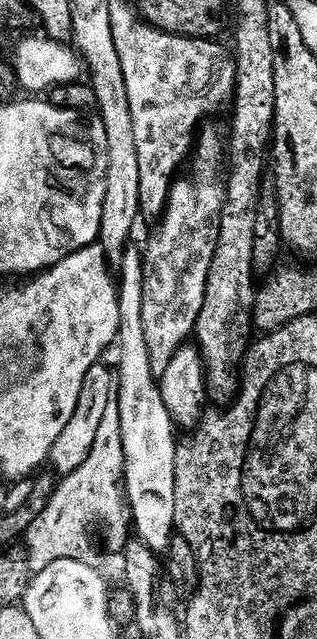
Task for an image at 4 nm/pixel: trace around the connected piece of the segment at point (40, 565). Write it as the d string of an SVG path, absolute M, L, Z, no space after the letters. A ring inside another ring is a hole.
M116 403L107 407L103 421L97 428L93 449L90 450L86 462L61 482L52 500L39 515L38 521L23 536L23 544L25 543L29 548L29 556L27 556L29 565L37 571L48 569L49 565L63 560L82 561L96 566L97 560L101 557L101 545L109 553L124 554L135 528L133 512L129 510L129 496L125 494L125 456L119 423L119 407Z

